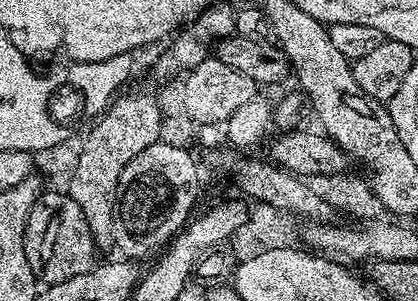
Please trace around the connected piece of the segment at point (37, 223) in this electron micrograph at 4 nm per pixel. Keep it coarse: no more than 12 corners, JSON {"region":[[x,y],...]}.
{"region":[[42,190],[25,248],[45,285],[85,275],[99,248],[83,209]]}

